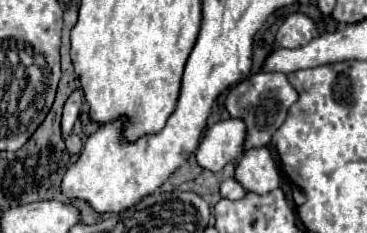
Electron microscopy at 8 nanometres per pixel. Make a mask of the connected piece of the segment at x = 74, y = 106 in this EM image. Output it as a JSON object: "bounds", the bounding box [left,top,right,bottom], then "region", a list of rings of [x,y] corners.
{"bounds":[61,90,83,136],"region":[[[75,90],[67,102],[65,102],[65,108],[63,108],[63,122],[61,122],[61,128],[63,128],[63,134],[67,136],[71,130],[73,130],[73,124],[79,116],[79,110],[81,110],[81,100],[83,100],[83,92],[81,90]]]}

